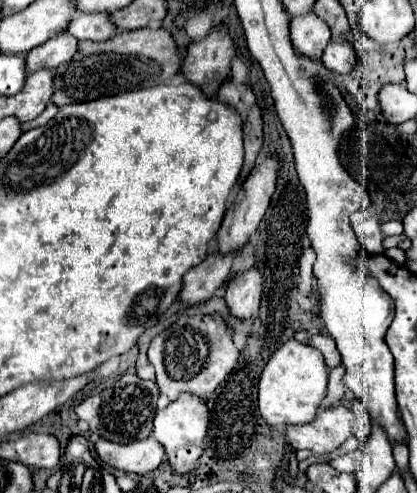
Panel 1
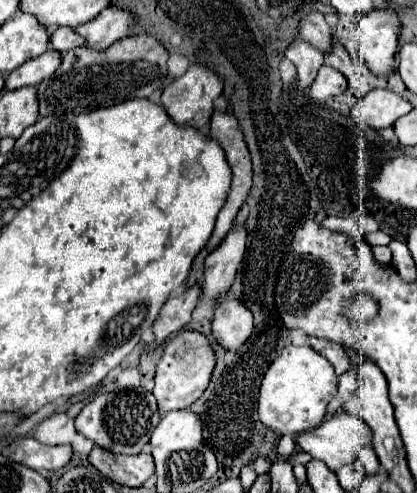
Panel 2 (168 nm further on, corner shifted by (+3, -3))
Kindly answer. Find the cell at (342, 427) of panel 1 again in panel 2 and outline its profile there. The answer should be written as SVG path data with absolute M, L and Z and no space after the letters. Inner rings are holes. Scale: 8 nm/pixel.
M344 411L344 413L334 413L332 417L328 417L326 421L322 421L322 425L310 429L310 431L304 431L296 437L296 445L300 447L300 451L304 453L310 453L314 459L320 459L328 465L328 469L336 471L338 467L346 465L346 463L352 463L356 461L356 455L360 451L362 445L370 443L372 441L372 431L370 427L356 415Z

